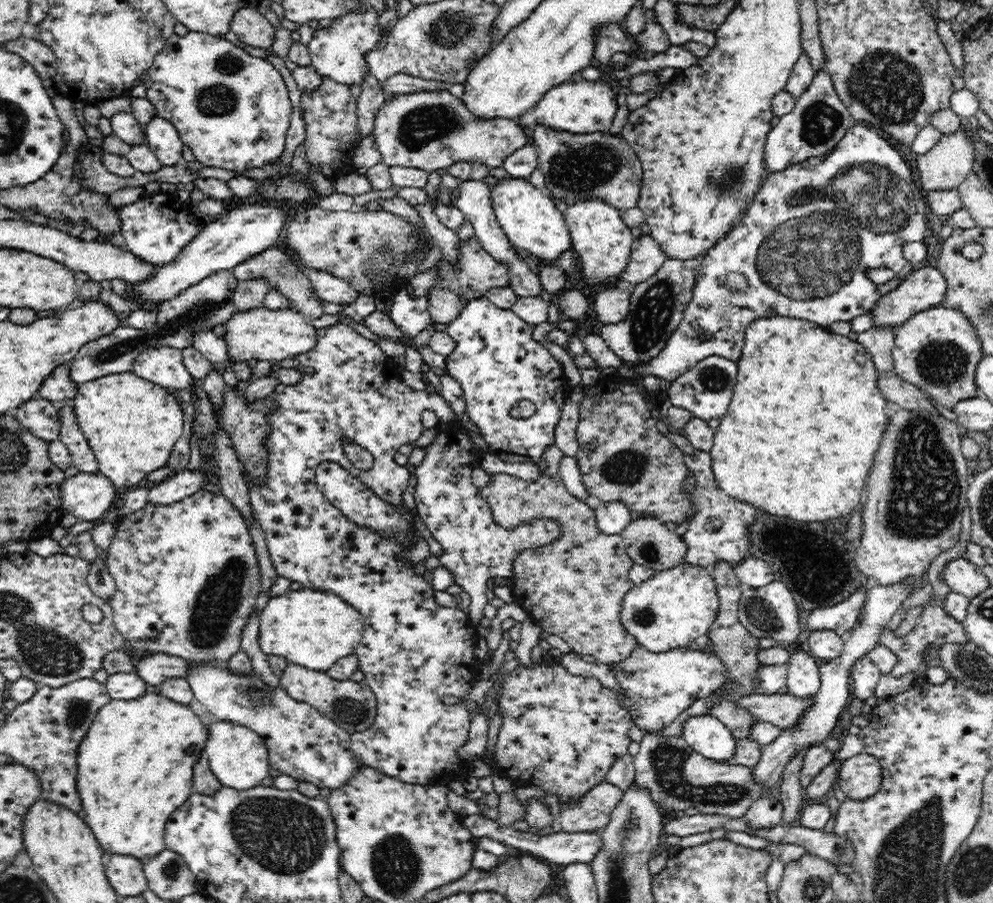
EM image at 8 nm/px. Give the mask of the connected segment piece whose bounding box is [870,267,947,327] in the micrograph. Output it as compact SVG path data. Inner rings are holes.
M926 267L910 274L890 294L882 296L872 312L873 326L896 326L904 324L912 315L943 304L946 296L946 279L936 268Z

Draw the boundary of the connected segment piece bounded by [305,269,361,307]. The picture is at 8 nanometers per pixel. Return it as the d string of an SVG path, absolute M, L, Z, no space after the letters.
M305 270L305 276L308 276L319 299L326 302L345 307L352 304L361 294L353 286L325 271Z

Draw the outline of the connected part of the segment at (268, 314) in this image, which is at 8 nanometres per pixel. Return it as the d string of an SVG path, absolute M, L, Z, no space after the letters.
M265 307L240 312L233 315L225 324L225 335L222 337L228 345L228 359L225 362L216 364L216 369L223 375L227 362L236 364L238 361L248 361L251 358L256 360L268 360L271 363L278 360L286 360L286 358L295 358L298 354L302 354L312 350L317 342L317 329L310 323L310 319L306 318L296 310L282 308L282 310L268 309Z

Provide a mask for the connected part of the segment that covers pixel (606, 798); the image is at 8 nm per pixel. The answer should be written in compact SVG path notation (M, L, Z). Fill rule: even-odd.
M602 782L585 792L579 801L562 803L550 832L599 832L610 820L612 811L620 802L624 791Z

